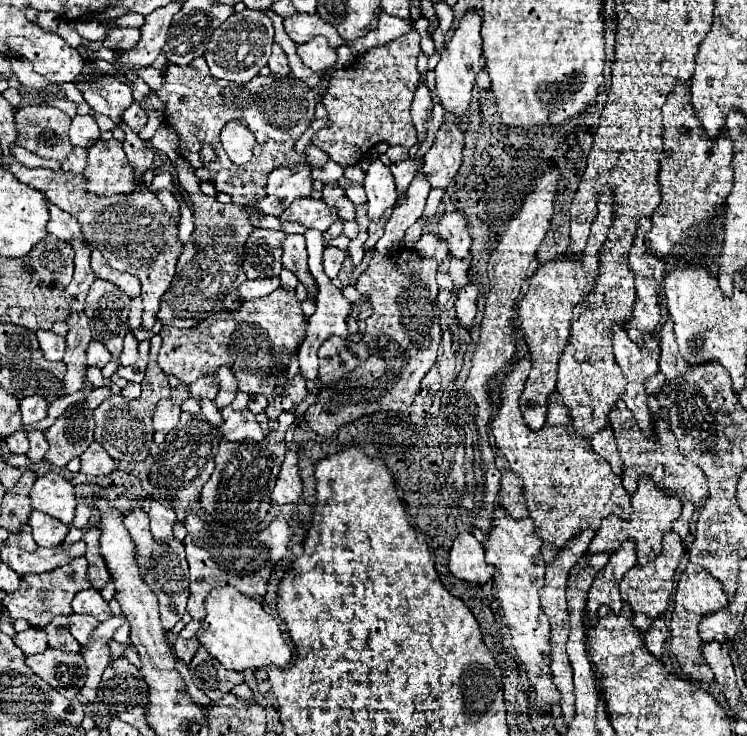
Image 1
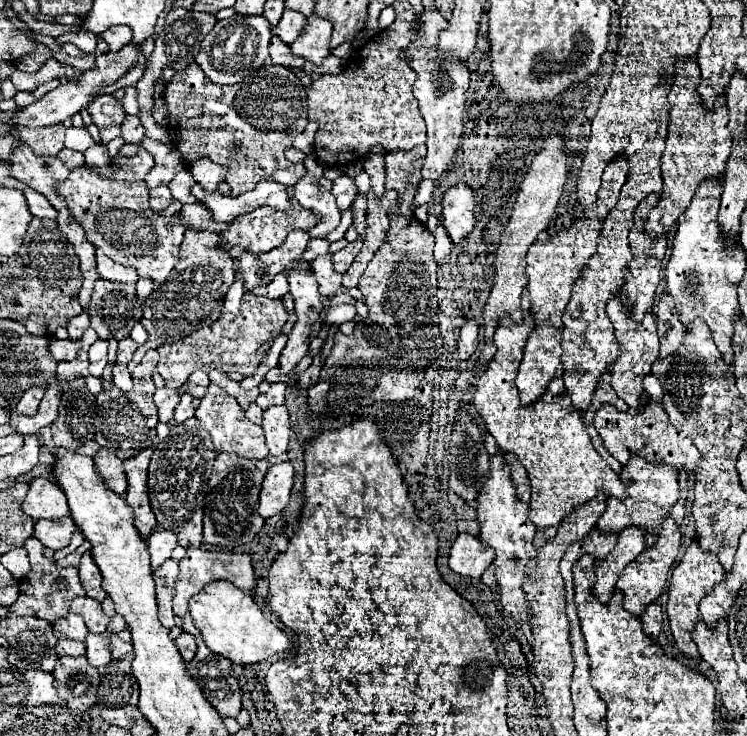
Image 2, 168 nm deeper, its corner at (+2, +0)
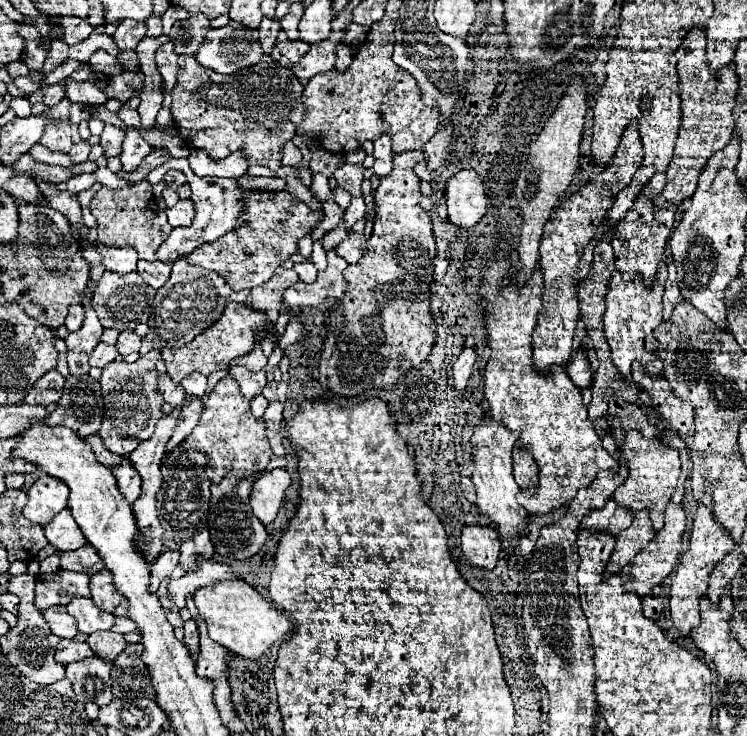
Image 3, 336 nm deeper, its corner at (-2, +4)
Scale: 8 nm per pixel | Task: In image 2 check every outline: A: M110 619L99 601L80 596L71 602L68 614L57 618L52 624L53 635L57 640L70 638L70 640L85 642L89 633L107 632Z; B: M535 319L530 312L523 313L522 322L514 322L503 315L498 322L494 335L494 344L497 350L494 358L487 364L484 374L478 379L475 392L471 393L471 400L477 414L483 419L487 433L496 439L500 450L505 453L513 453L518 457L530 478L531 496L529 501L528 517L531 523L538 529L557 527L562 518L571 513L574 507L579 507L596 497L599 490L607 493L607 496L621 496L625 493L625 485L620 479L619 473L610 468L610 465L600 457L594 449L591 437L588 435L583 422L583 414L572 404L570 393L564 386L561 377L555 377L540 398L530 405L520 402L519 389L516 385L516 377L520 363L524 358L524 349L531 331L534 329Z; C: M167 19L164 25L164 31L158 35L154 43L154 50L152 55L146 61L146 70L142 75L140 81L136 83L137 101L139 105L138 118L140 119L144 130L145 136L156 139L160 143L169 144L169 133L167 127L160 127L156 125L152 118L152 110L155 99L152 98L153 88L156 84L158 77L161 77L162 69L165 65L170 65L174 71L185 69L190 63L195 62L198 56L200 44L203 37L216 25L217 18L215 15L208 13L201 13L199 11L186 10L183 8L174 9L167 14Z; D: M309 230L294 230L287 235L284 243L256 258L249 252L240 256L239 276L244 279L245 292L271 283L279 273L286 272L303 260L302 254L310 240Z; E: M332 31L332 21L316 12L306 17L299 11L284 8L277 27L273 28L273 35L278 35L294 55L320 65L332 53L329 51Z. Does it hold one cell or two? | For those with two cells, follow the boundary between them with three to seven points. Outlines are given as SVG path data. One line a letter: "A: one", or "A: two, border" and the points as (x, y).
A: two, border (69, 612), (78, 614), (89, 632)
B: one
C: one
D: one
E: two, border (307, 17), (303, 28), (289, 46)

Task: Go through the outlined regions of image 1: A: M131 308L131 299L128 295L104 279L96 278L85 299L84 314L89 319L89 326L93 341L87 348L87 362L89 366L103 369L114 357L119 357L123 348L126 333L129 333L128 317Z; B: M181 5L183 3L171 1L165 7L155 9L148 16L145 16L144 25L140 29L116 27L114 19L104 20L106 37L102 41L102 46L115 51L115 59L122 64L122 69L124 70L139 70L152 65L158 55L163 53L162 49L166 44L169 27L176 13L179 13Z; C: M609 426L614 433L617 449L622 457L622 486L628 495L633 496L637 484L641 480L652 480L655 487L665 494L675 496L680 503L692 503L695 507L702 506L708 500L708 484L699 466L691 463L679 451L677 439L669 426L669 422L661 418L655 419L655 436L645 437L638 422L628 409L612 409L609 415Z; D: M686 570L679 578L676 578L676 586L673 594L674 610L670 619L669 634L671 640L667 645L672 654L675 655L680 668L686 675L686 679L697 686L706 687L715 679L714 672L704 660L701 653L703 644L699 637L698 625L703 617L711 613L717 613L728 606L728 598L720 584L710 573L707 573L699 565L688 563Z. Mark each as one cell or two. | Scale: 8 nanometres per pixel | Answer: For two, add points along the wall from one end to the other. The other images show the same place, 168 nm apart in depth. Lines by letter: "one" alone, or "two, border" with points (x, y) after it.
A: two, border (93, 340), (98, 340), (102, 343), (113, 356)
B: two, border (139, 29), (139, 38), (133, 48), (129, 51), (115, 52)
C: one
D: one

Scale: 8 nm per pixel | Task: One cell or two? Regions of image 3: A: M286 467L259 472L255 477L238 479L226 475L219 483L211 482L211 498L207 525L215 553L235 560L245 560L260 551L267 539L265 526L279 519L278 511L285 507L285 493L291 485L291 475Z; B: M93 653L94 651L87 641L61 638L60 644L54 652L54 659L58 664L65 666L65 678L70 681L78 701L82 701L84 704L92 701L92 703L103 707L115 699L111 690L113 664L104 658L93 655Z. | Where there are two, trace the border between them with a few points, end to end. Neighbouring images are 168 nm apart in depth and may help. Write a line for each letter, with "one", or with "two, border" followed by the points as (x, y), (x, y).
A: two, border (254, 477), (249, 494), (249, 504), (252, 512), (265, 525)
B: two, border (92, 655), (78, 660), (64, 665)

